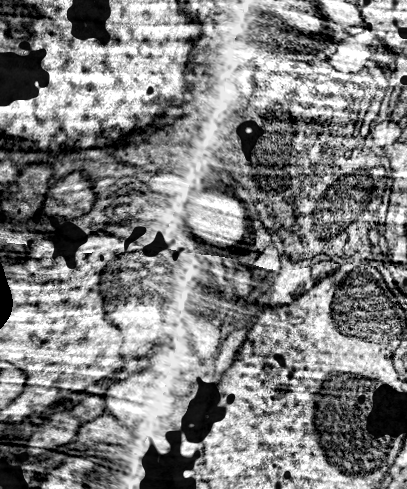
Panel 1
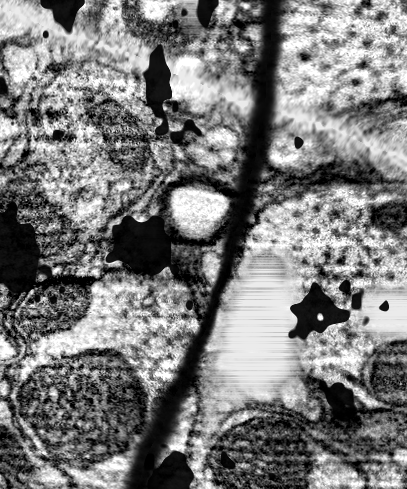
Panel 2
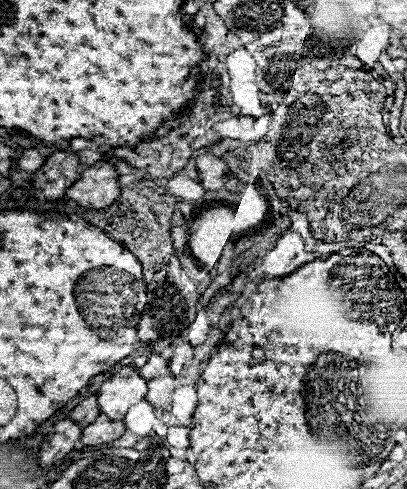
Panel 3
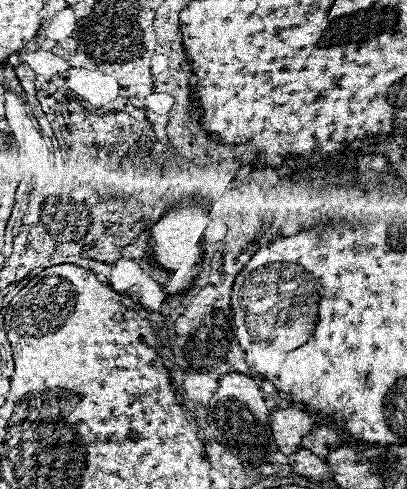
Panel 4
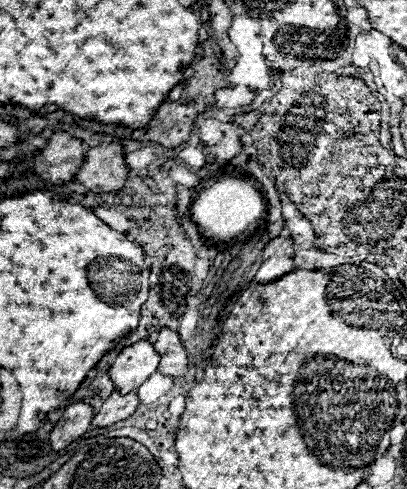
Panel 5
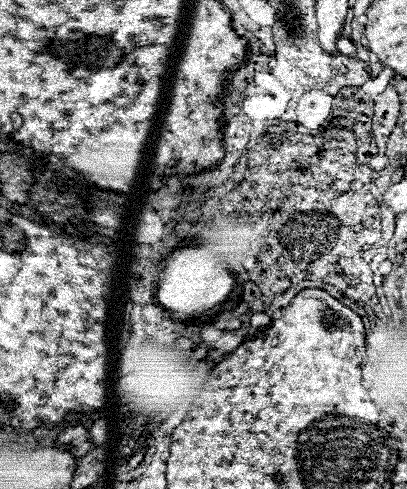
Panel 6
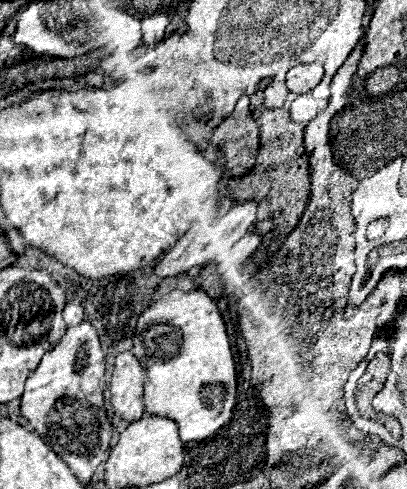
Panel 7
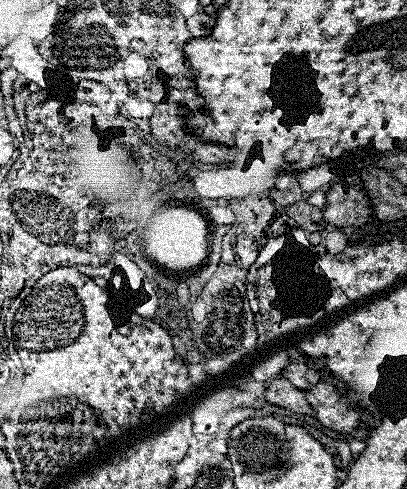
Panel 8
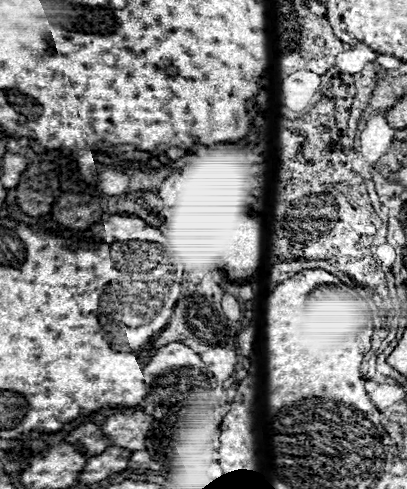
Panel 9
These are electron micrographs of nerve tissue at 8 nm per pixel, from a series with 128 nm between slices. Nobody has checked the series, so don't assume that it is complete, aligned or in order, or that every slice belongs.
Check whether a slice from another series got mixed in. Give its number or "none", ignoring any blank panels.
7

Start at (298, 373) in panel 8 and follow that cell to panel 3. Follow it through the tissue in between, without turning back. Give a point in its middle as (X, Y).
(86, 413)

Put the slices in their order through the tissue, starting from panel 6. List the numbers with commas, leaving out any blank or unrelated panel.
6, 9, 4, 8, 1, 3, 5, 2

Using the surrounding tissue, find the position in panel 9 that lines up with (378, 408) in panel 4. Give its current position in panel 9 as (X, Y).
(35, 404)

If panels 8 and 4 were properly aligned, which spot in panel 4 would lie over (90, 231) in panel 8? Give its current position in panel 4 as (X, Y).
(98, 226)

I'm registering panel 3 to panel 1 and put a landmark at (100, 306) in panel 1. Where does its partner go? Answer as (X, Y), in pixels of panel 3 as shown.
(74, 319)

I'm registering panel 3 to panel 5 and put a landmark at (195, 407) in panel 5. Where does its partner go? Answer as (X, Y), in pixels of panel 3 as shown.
(203, 389)

